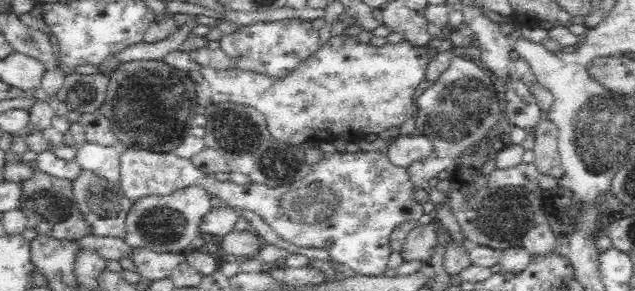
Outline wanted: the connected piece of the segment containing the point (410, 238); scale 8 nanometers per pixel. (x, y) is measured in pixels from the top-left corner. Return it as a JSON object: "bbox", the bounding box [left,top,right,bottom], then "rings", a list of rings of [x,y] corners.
{"bbox":[401,221,439,264],"rings":[[[435,221],[420,224],[406,236],[401,251],[402,259],[404,262],[429,264],[438,244],[439,225]]]}

